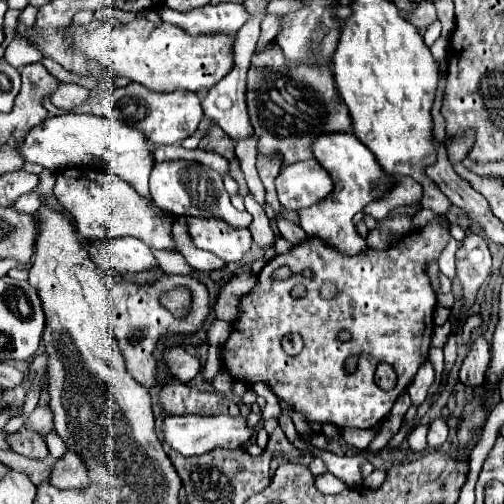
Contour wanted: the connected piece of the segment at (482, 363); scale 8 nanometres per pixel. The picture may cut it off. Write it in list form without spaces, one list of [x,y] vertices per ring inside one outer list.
[[[483,337],[475,339],[473,345],[469,347],[469,353],[461,365],[461,373],[459,373],[459,379],[463,385],[467,387],[479,387],[483,385],[483,379],[485,379],[485,371],[489,367],[489,345]]]

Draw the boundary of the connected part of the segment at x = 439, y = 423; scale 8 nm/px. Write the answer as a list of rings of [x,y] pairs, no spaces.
[[[435,419],[431,423],[431,429],[429,429],[429,435],[427,435],[427,443],[431,447],[441,447],[445,441],[447,441],[447,435],[449,435],[449,427],[443,419]]]

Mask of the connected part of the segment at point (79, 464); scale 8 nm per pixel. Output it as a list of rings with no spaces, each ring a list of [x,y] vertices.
[[[67,451],[59,461],[55,461],[55,469],[51,473],[51,485],[59,489],[79,489],[89,485],[87,467],[75,451]]]

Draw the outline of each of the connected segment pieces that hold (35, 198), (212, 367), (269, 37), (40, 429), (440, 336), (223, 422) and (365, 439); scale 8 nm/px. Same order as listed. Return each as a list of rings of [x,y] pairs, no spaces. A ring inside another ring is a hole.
[[[35,190],[21,196],[15,203],[15,209],[23,213],[35,213],[39,207],[41,207],[41,197]]]
[[[210,345],[208,348],[208,357],[203,366],[203,375],[209,384],[212,384],[214,376],[222,367],[221,350],[218,347]]]
[[[269,15],[269,17],[265,17],[263,23],[261,23],[261,37],[259,37],[259,41],[257,41],[257,49],[255,49],[255,51],[257,51],[257,53],[263,51],[263,49],[267,47],[267,43],[275,39],[275,35],[279,33],[279,29],[281,29],[281,17],[279,17],[279,15]]]
[[[37,405],[37,407],[27,415],[23,427],[29,429],[29,431],[39,433],[41,437],[53,433],[53,431],[55,431],[55,429],[53,429],[53,413],[51,413],[49,405]]]
[[[449,320],[438,329],[434,329],[431,338],[431,346],[443,347],[447,340],[447,337],[449,336],[450,331],[451,331],[451,323]]]
[[[171,415],[163,423],[165,443],[185,457],[203,455],[213,449],[241,449],[253,435],[243,415]]]
[[[343,427],[339,429],[339,435],[341,439],[351,445],[351,447],[357,447],[357,449],[367,449],[369,443],[373,441],[373,437],[379,433],[379,427],[375,429],[369,429],[369,431],[363,431],[363,429],[353,429],[353,427]]]

